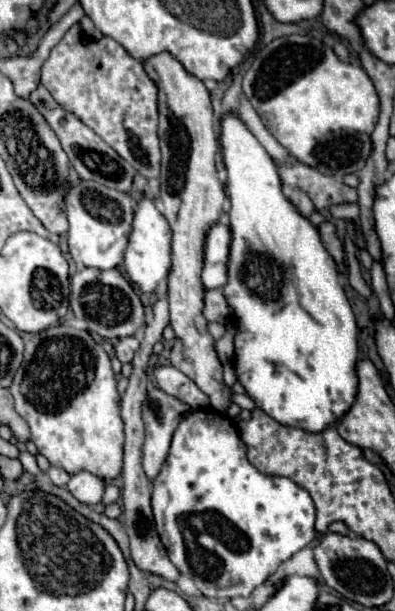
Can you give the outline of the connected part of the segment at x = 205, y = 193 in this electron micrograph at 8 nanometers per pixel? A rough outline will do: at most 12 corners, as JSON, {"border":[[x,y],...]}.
{"border":[[169,52],[159,90],[161,202],[173,240],[171,364],[229,406],[201,314],[203,240],[223,212],[205,84]]}

